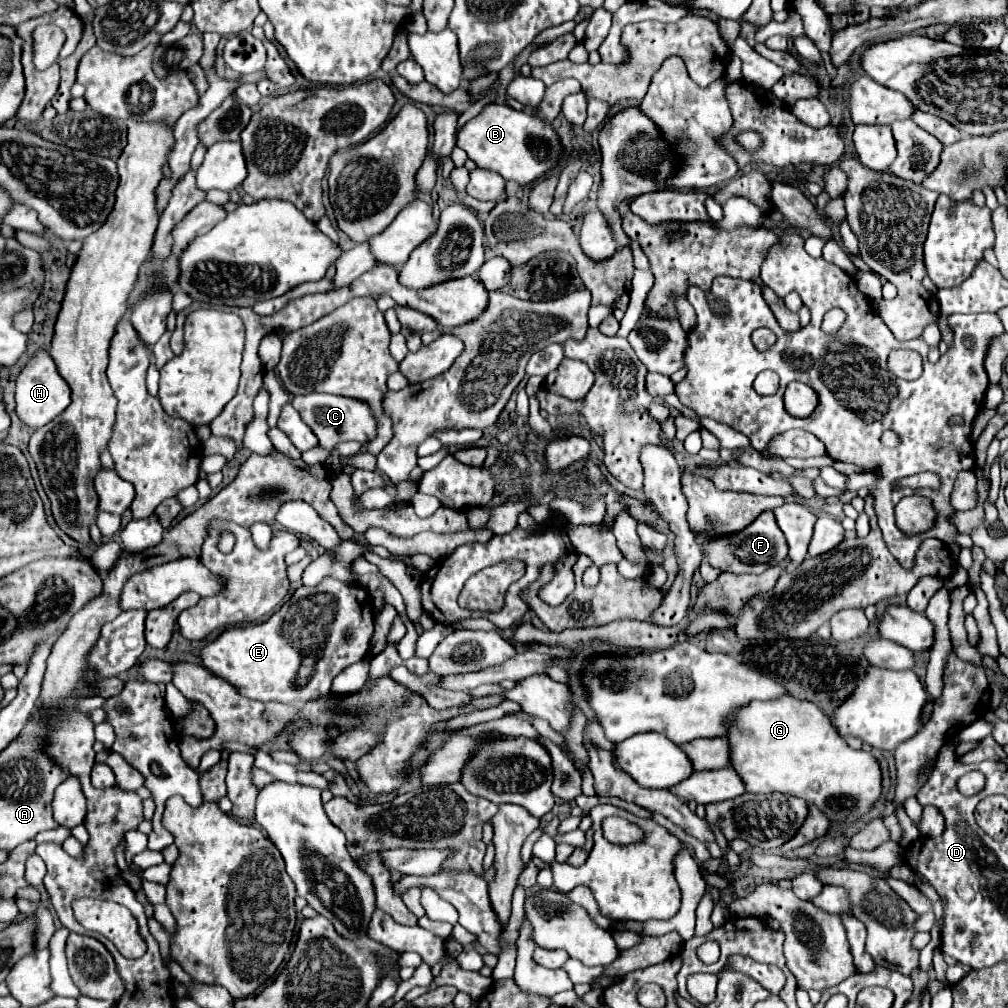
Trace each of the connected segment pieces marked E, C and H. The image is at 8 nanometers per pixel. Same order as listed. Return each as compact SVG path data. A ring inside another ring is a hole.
M325 578L315 588L297 588L267 622L227 628L217 640L203 648L201 660L205 668L225 678L239 694L251 700L295 704L327 694L333 678L341 670L363 660L369 650L371 632L373 608L369 592L359 584ZM347 628L353 630L353 636L345 642L343 632Z
M307 394L307 396L295 396L293 408L301 414L303 422L311 426L311 430L317 434L321 448L335 450L335 440L359 440L361 444L367 444L371 438L377 436L377 420L371 410L371 406L363 400L347 398L347 396L335 396L335 394Z
M41 350L19 374L17 378L17 392L15 392L15 402L17 402L17 416L25 422L25 426L37 430L43 428L47 422L51 422L55 416L59 416L69 404L71 404L71 390L67 382L59 376L51 356Z

